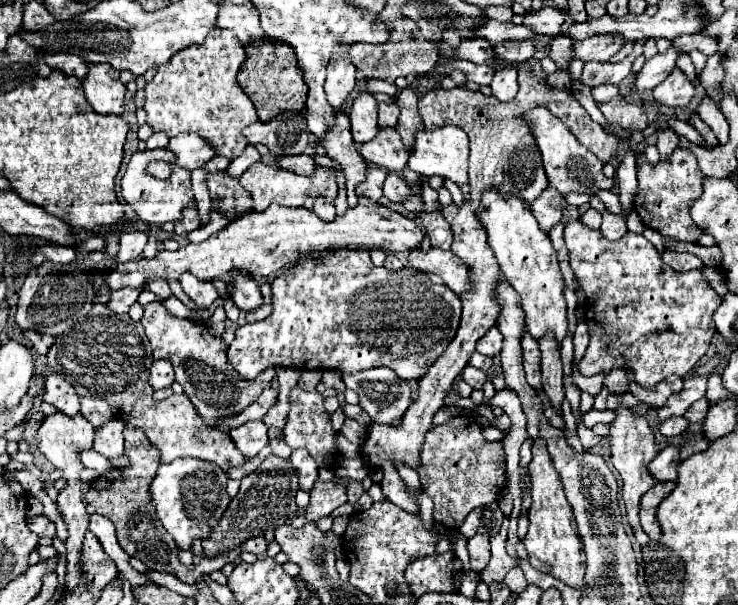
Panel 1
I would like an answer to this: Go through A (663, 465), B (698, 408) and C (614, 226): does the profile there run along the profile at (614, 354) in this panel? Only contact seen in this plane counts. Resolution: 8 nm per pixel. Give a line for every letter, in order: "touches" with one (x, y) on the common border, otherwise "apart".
A: apart
B: apart
C: touches (610, 239)

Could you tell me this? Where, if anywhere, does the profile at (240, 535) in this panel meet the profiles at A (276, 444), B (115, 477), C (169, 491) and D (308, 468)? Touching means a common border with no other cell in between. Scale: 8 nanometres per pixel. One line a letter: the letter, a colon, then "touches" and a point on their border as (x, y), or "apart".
A: touches (280, 457)
B: touches (221, 554)
C: touches (219, 521)
D: touches (294, 473)

